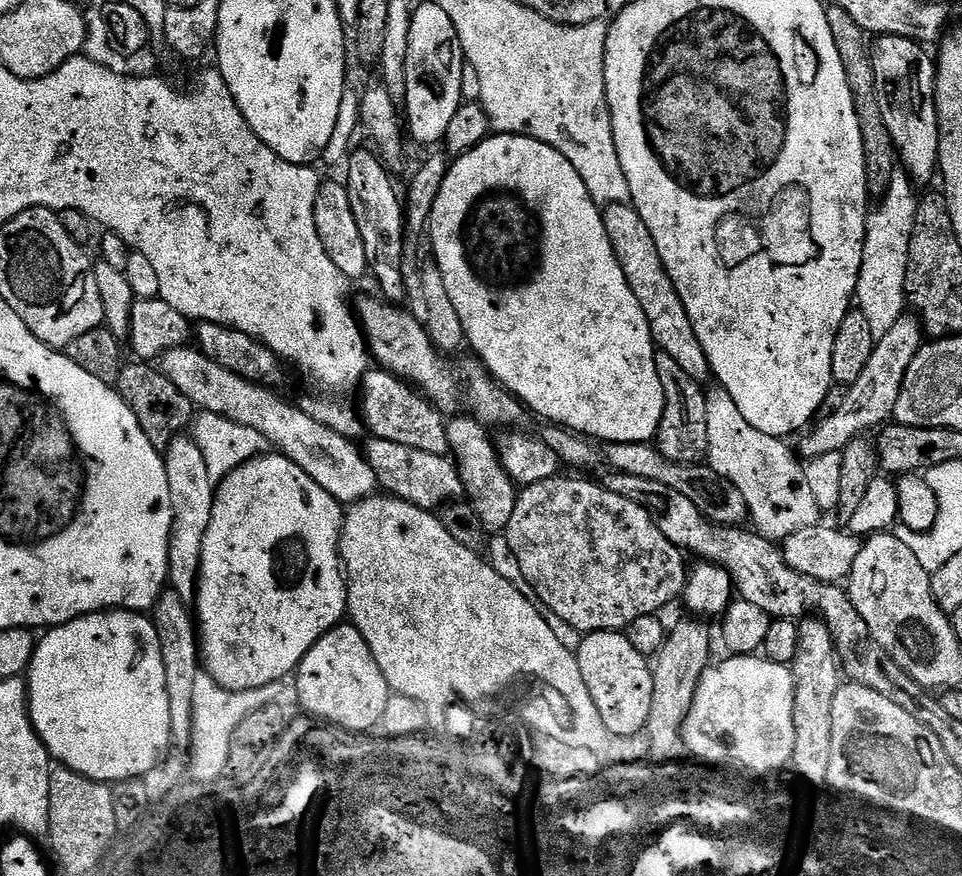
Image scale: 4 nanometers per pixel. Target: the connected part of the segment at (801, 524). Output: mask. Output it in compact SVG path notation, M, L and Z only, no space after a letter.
M723 386L709 387L702 400L702 415L706 418L708 430L708 455L706 463L713 468L722 478L730 478L748 503L748 515L751 527L760 536L773 542L783 542L789 536L793 536L798 530L810 528L822 520L822 510L814 498L814 490L810 487L810 478L805 461L795 451L788 449L789 441L779 436L764 434L762 430L756 430L742 418L742 410L734 402L734 398Z

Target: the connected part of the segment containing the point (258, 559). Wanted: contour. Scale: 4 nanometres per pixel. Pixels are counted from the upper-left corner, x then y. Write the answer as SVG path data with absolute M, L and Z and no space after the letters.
M279 454L255 456L219 481L213 501L213 518L205 534L202 550L194 616L198 621L199 655L202 657L203 667L221 687L230 691L254 690L256 687L283 681L283 676L291 677L299 668L302 658L306 658L306 654L320 638L345 619L348 611L348 585L340 554L340 536L344 530L345 515L345 509L339 500L334 499L310 474L306 474L302 466Z

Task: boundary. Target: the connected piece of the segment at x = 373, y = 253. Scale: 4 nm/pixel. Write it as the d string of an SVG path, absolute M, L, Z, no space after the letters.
M353 151L347 158L347 168L346 183L361 219L360 229L366 242L371 279L376 279L381 292L379 295L385 301L400 302L400 299L404 300L409 295L410 289L404 285L405 205L402 203L402 196L400 200L396 193L393 173L385 167L375 151Z

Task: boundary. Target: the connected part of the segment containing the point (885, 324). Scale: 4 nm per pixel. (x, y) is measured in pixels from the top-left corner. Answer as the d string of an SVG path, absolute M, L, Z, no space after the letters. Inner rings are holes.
M888 214L881 219L870 218L867 222L867 232L864 235L863 266L860 268L860 279L856 287L856 304L859 310L870 321L874 342L881 341L887 331L905 315L908 308L905 294L905 274L907 267L903 264L904 248L900 240L898 220L890 220ZM892 242L892 248L890 248Z

